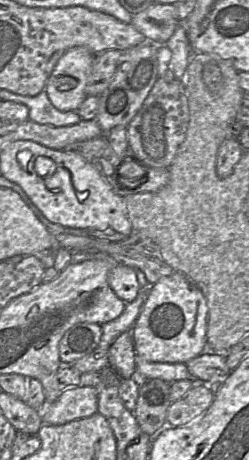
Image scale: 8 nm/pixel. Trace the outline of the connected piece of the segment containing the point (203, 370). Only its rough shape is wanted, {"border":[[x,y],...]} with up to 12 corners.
{"border":[[206,350],[187,363],[205,382],[229,375],[225,353]]}

